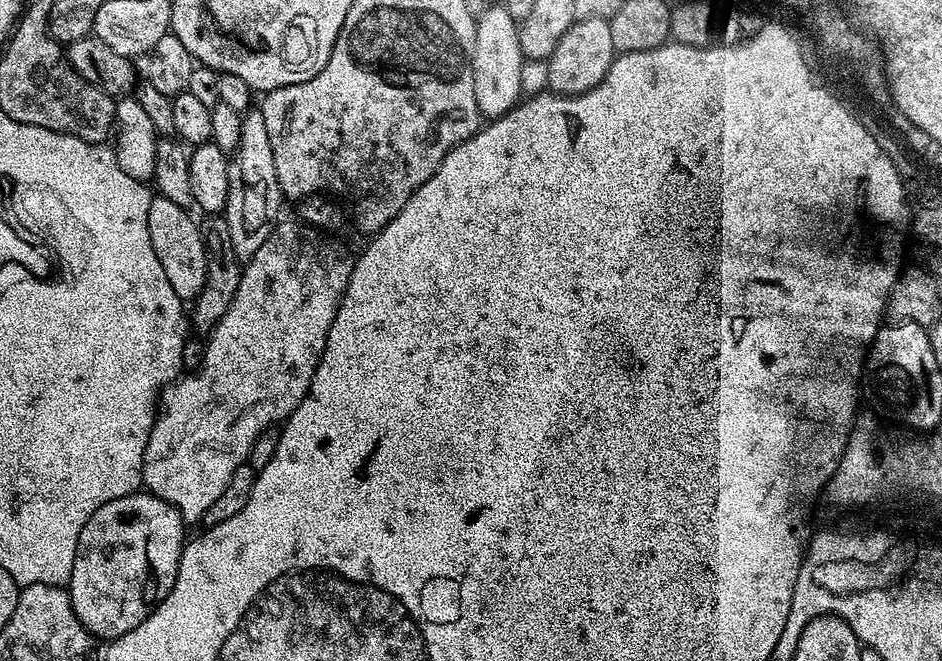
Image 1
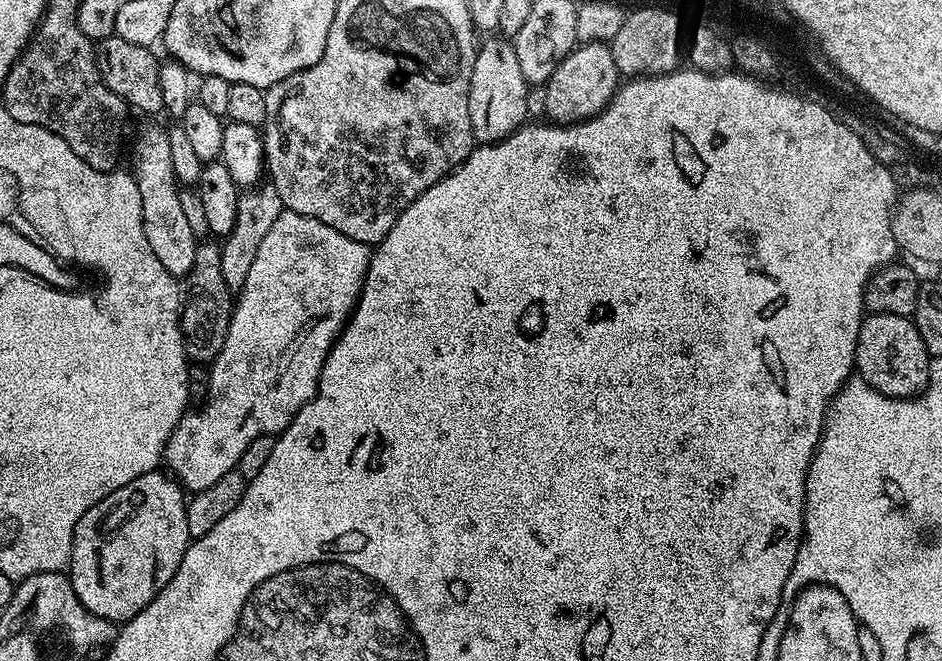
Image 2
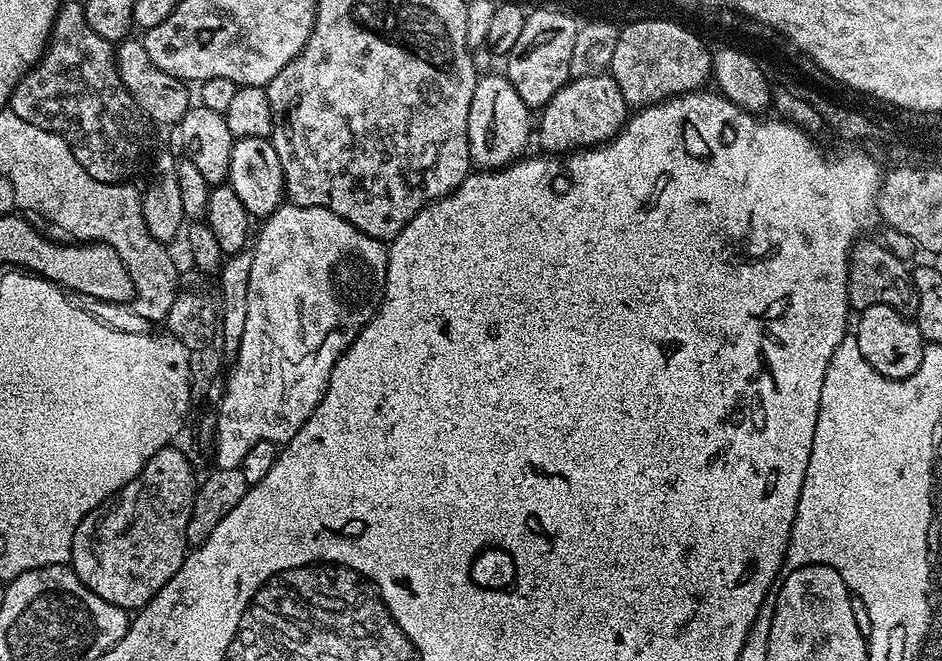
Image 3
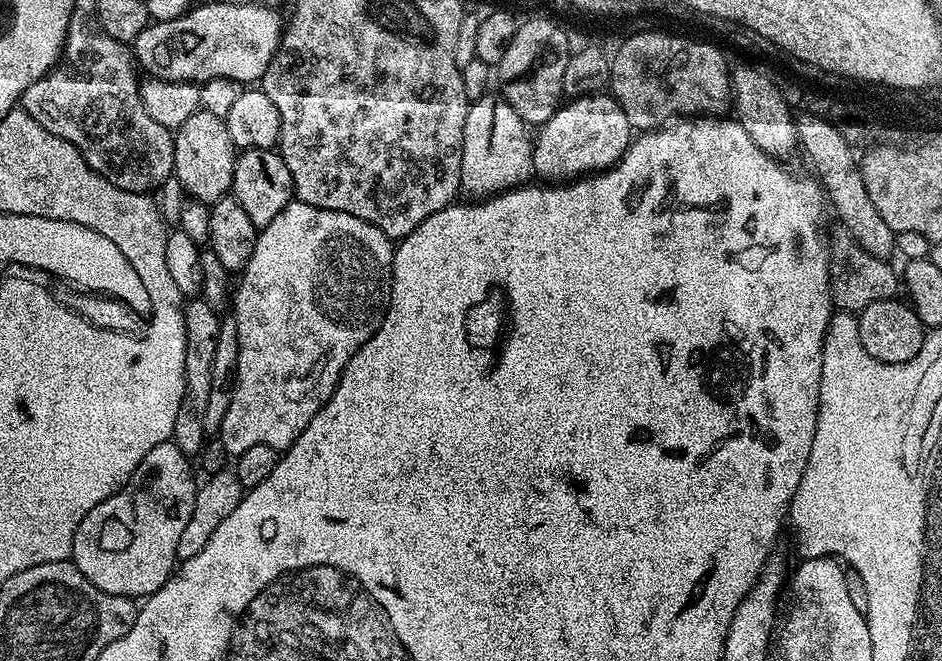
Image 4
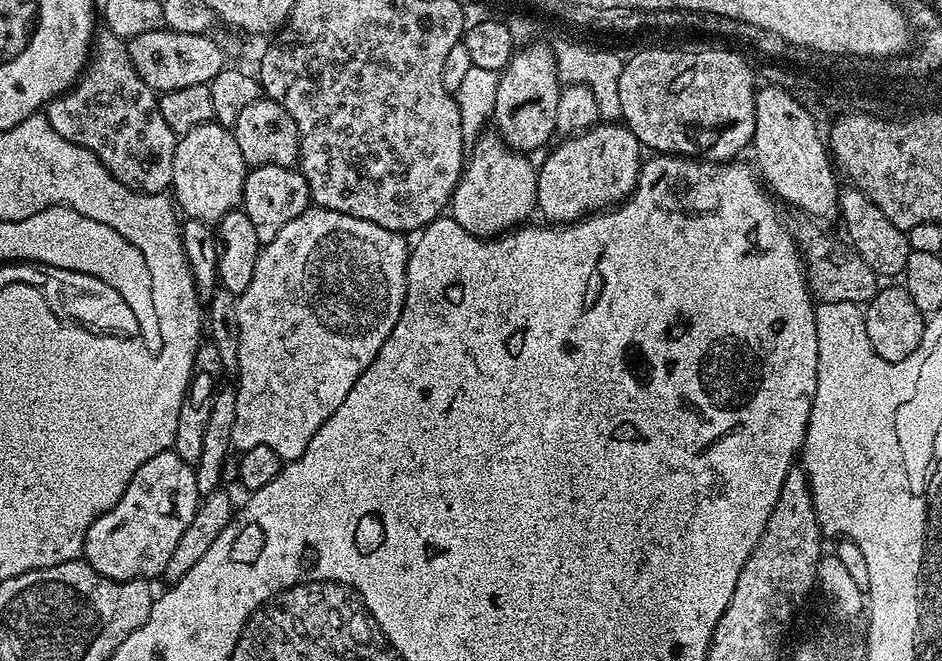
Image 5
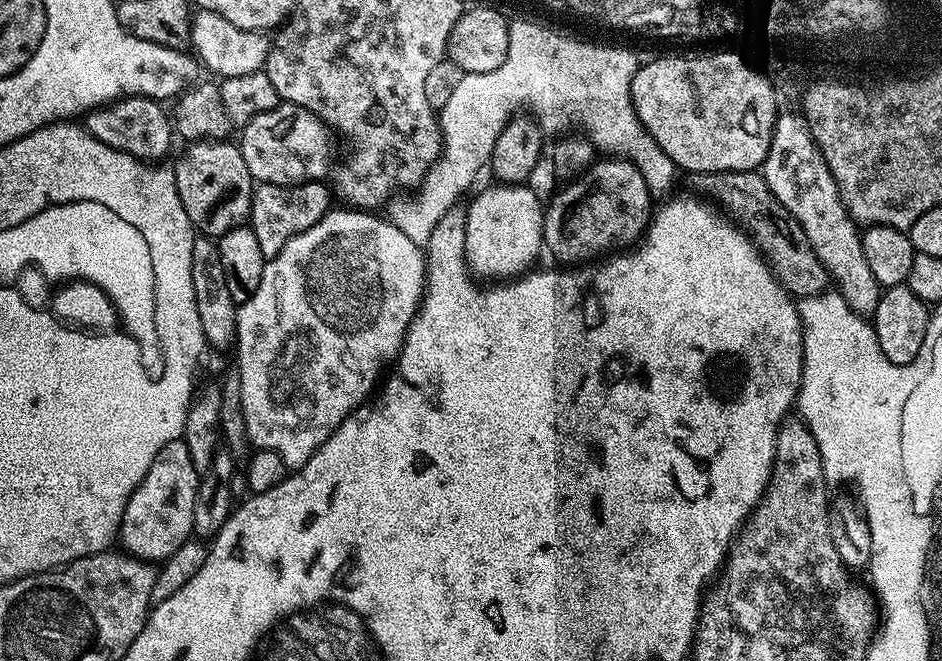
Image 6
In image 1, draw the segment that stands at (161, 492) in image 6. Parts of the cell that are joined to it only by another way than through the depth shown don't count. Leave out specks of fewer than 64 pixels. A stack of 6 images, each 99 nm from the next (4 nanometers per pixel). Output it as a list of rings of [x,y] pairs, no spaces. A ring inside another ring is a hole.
[[[147,490],[114,498],[114,502],[106,502],[94,510],[94,514],[90,514],[78,538],[74,570],[67,582],[66,591],[72,600],[74,614],[78,614],[78,622],[82,622],[82,626],[93,638],[100,642],[111,642],[122,634],[130,634],[130,630],[142,623],[160,600],[166,598],[174,586],[180,555],[184,553],[184,528],[186,522],[180,512]]]

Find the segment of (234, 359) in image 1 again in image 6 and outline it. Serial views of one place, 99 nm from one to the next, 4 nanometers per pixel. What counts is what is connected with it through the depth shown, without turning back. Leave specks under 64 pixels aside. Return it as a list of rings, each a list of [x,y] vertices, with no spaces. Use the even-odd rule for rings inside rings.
[[[347,206],[329,210],[310,230],[302,230],[278,254],[265,263],[262,270],[262,282],[258,282],[258,290],[236,309],[236,352],[235,363],[240,370],[240,397],[246,424],[246,434],[250,438],[253,449],[265,448],[274,450],[282,462],[290,470],[298,470],[311,456],[324,445],[338,430],[338,426],[347,416],[359,408],[373,395],[380,371],[391,365],[400,355],[404,347],[404,335],[408,332],[410,322],[420,310],[420,299],[424,296],[424,282],[426,279],[426,252],[421,245],[410,242],[398,226],[394,226],[387,218],[380,214],[373,214],[368,210],[353,210]]]

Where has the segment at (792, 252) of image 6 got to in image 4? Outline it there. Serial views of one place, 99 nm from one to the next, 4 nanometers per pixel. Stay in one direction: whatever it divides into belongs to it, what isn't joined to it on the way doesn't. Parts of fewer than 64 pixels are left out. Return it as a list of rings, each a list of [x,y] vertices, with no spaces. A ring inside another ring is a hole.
[[[837,227],[837,232],[830,236],[830,263],[828,265],[828,279],[832,286],[833,305],[841,312],[859,314],[863,308],[870,306],[870,302],[891,300],[901,291],[902,280],[891,268],[889,261],[882,257],[875,257],[853,239],[851,233],[843,227]]]

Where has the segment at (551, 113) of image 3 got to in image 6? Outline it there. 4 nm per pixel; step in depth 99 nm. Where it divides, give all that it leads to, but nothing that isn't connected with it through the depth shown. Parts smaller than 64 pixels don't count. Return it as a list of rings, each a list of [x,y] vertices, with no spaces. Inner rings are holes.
[[[600,158],[575,177],[544,210],[544,248],[564,266],[580,266],[595,261],[613,250],[624,250],[635,245],[644,235],[654,211],[654,197],[646,186],[646,178],[629,160]]]

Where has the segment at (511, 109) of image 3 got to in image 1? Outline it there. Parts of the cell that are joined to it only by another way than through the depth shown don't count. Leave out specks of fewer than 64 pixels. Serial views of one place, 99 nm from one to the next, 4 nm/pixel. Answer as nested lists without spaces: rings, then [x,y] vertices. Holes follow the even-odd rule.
[[[507,7],[488,8],[479,13],[476,22],[476,49],[474,50],[474,98],[478,98],[478,110],[481,117],[499,118],[505,116],[510,109],[516,107],[522,99],[522,66],[525,62],[524,51],[520,45],[520,29],[518,22],[512,17]]]

